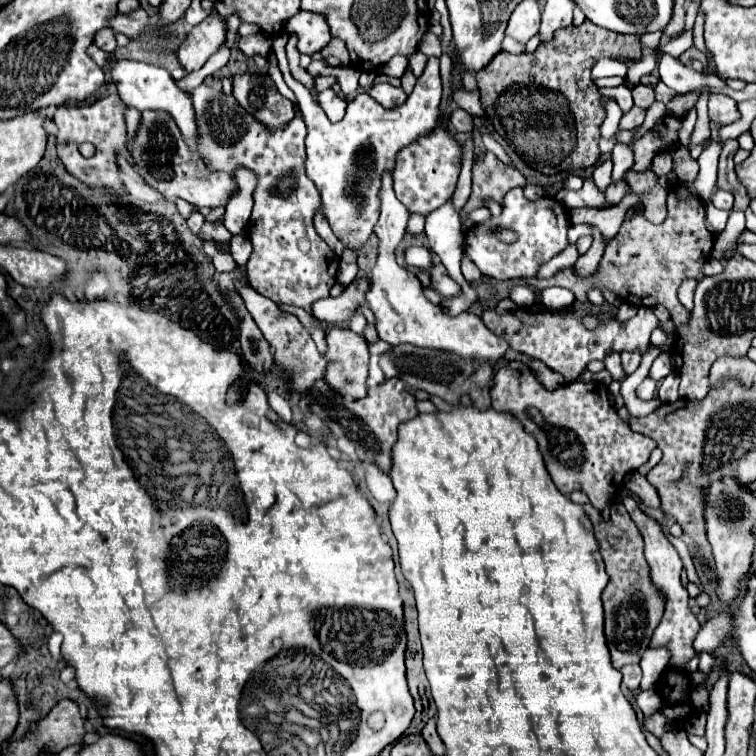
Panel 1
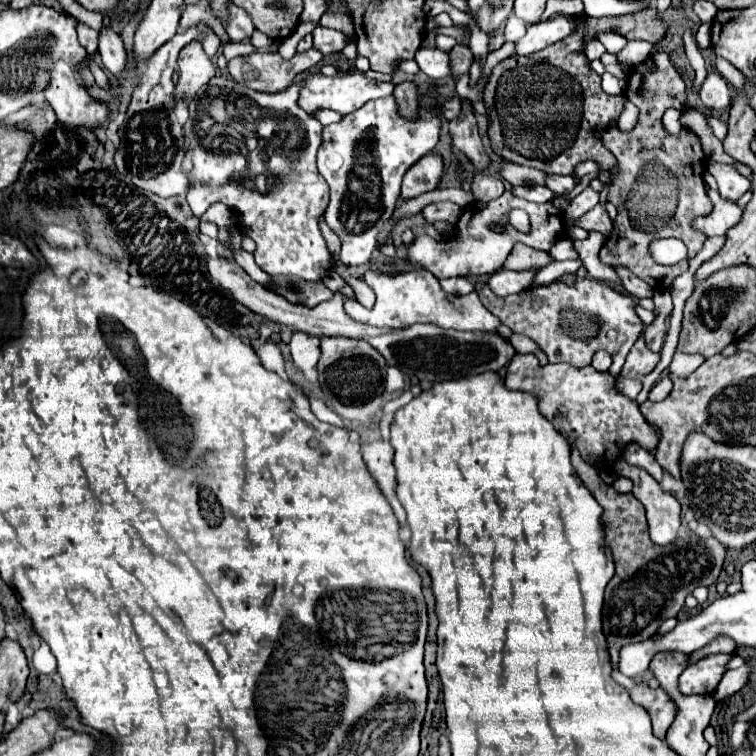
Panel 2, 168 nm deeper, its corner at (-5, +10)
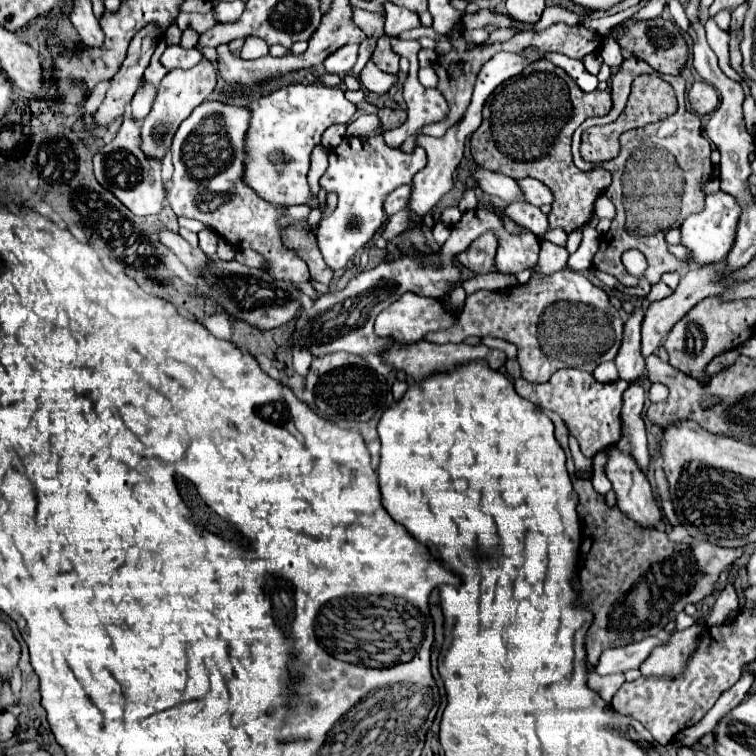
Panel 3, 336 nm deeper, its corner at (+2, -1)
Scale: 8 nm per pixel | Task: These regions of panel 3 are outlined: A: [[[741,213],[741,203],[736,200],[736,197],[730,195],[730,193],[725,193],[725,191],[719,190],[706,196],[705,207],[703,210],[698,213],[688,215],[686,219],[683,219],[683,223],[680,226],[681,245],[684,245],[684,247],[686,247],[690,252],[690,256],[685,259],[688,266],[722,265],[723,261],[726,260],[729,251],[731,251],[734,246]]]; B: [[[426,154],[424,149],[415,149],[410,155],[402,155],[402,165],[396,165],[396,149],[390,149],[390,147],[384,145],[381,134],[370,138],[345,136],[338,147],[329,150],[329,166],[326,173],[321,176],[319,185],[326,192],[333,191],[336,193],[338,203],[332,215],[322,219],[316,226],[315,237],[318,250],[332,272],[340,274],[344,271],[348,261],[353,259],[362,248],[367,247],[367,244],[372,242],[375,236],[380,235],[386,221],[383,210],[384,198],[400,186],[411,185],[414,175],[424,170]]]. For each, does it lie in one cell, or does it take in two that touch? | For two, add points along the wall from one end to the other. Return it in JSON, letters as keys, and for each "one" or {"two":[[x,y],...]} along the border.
{"A":"one","B":"one"}

